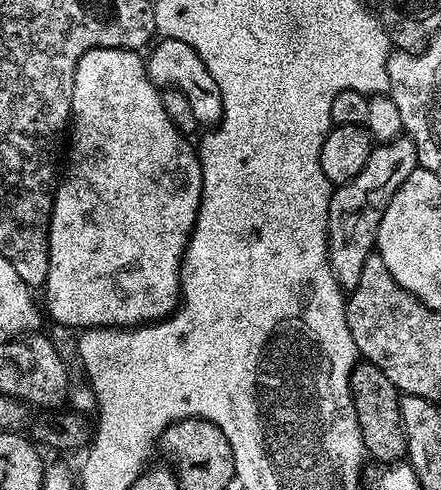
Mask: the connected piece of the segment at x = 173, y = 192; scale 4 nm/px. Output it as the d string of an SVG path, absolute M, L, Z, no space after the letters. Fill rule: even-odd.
M97 47L84 53L76 67L76 77L72 85L72 130L68 135L70 164L65 164L64 174L54 193L54 207L50 211L50 252L48 253L48 277L44 294L46 307L58 323L66 327L89 329L92 327L113 327L129 329L139 325L149 325L174 314L180 302L180 272L186 257L186 247L198 219L202 200L202 166L198 152L184 136L178 132L176 124L170 120L166 107L162 104L159 88L150 80L143 56L136 51L123 51L120 47Z

